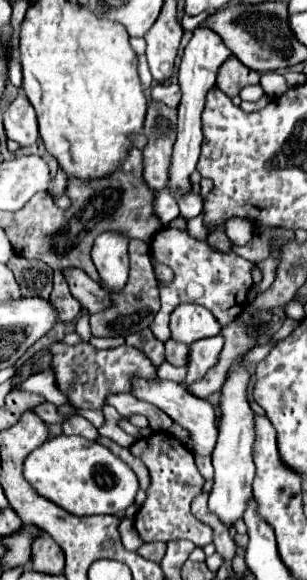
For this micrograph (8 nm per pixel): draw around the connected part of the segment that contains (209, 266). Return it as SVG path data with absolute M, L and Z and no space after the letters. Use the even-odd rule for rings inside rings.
M161 228L151 240L151 260L157 264L165 264L173 270L173 280L169 284L159 282L161 294L161 310L157 312L151 330L155 338L169 340L169 319L173 308L183 302L195 302L213 312L213 316L221 322L221 326L235 320L247 306L247 294L251 288L251 270L253 262L233 254L219 254L209 248L205 240L193 238L187 230L179 228Z

